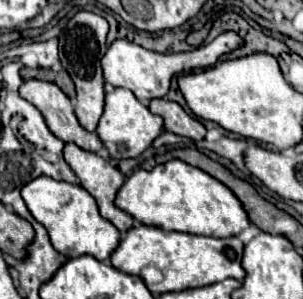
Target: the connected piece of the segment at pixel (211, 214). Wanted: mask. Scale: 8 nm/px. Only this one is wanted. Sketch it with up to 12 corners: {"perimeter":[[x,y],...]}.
{"perimeter":[[183,160],[133,171],[115,206],[145,226],[229,238],[251,226]]}

